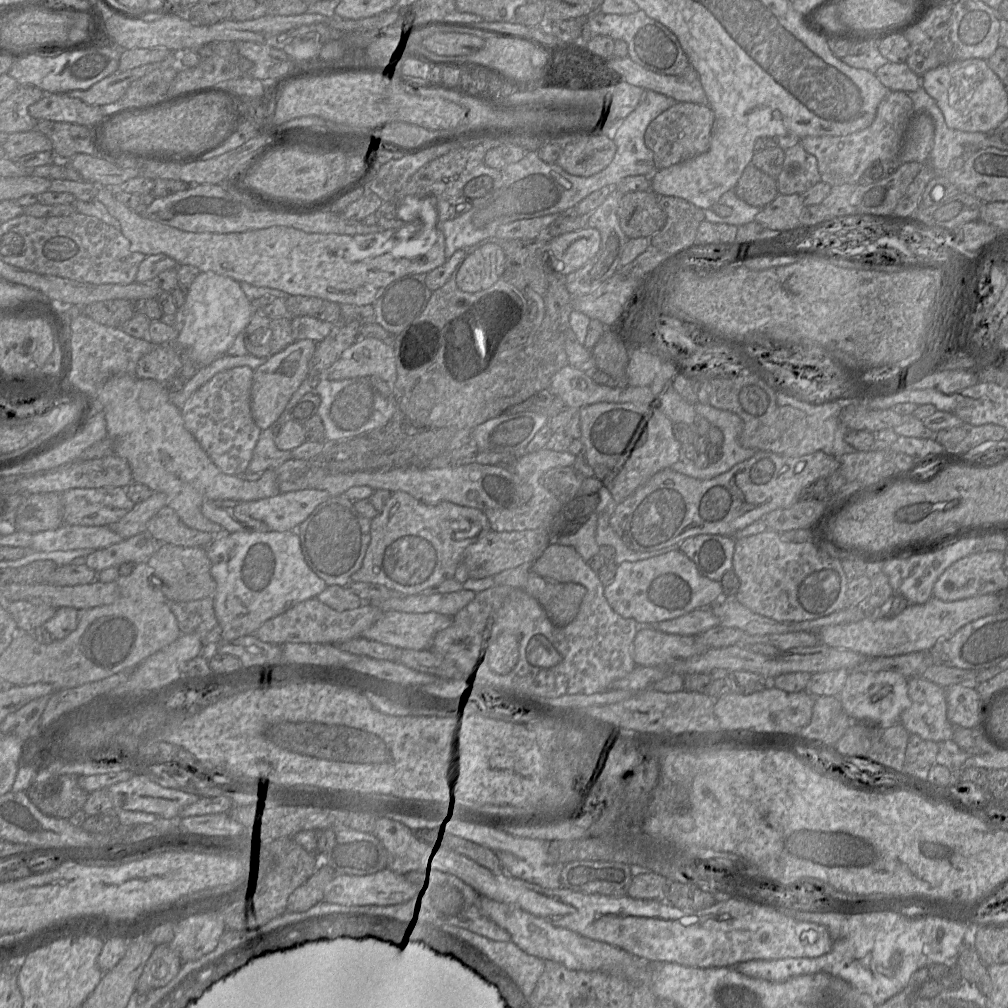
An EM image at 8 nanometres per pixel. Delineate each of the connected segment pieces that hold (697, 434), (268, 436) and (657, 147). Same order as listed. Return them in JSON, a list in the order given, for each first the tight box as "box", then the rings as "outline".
[{"box":[674,412,722,468],"outline":[[[697,412],[692,425],[674,424],[674,436],[681,445],[693,444],[696,451],[700,452],[694,463],[698,468],[705,468],[720,457],[722,432]]]},{"box":[246,426,291,473],"outline":[[[271,426],[261,430],[246,472],[262,473],[269,469],[277,469],[291,458],[291,451],[279,450],[276,447]]]},{"box":[644,102,715,170],"outline":[[[677,102],[653,119],[645,131],[644,142],[653,152],[656,170],[667,168],[707,151],[714,120],[715,114],[708,104],[692,102]]]}]

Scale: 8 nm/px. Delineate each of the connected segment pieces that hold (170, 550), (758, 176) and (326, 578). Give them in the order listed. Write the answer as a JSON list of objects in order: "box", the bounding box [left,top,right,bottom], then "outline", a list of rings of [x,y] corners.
[{"box":[147,544,216,602],"outline":[[[158,544],[158,548],[147,565],[152,570],[150,581],[168,600],[188,602],[213,597],[216,582],[210,572],[210,560],[206,547],[182,547],[172,544]]]},{"box":[734,163,779,209],"outline":[[[751,163],[744,169],[734,191],[739,199],[760,209],[772,202],[779,194],[776,179]]]},{"box":[296,495,369,587],"outline":[[[329,495],[305,521],[296,527],[306,564],[326,585],[346,587],[350,576],[359,569],[361,555],[364,553],[369,542],[369,521],[355,511],[353,501],[344,495]]]}]

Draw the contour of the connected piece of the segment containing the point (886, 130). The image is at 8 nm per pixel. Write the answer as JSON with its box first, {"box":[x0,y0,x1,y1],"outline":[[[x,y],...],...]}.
{"box":[799,91,913,187],"outline":[[[893,91],[879,103],[875,118],[867,128],[843,136],[807,136],[799,143],[813,155],[818,164],[821,181],[831,187],[856,184],[863,172],[874,162],[896,162],[896,153],[904,127],[913,115],[913,105],[907,92]]]}

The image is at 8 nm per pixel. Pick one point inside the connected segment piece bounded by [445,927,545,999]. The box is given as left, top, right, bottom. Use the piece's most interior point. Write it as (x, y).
(525, 970)

